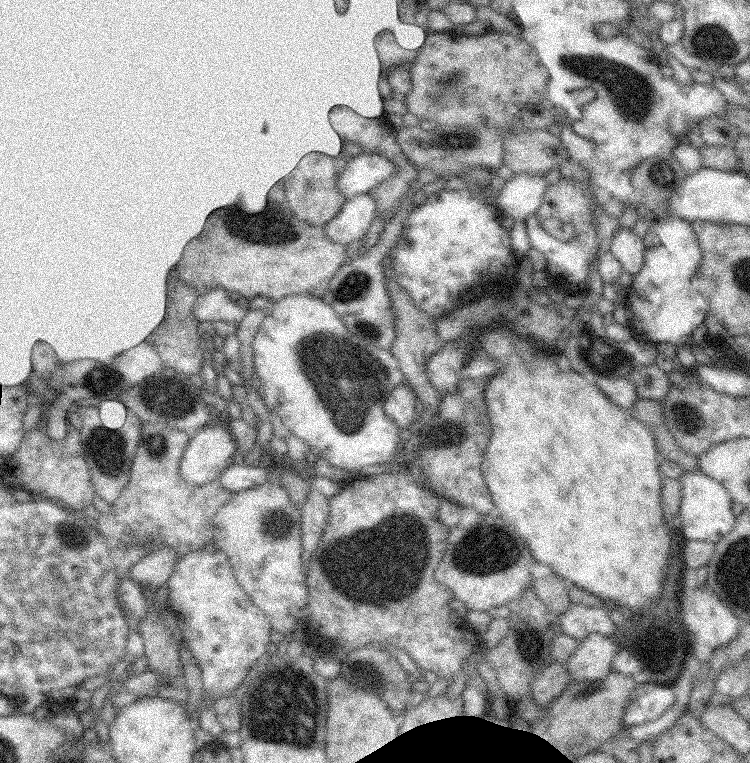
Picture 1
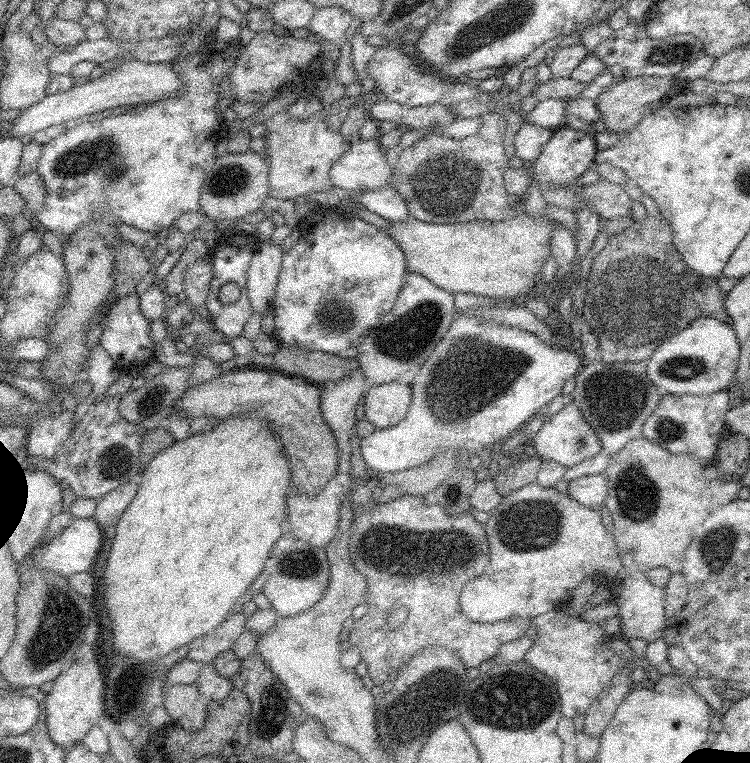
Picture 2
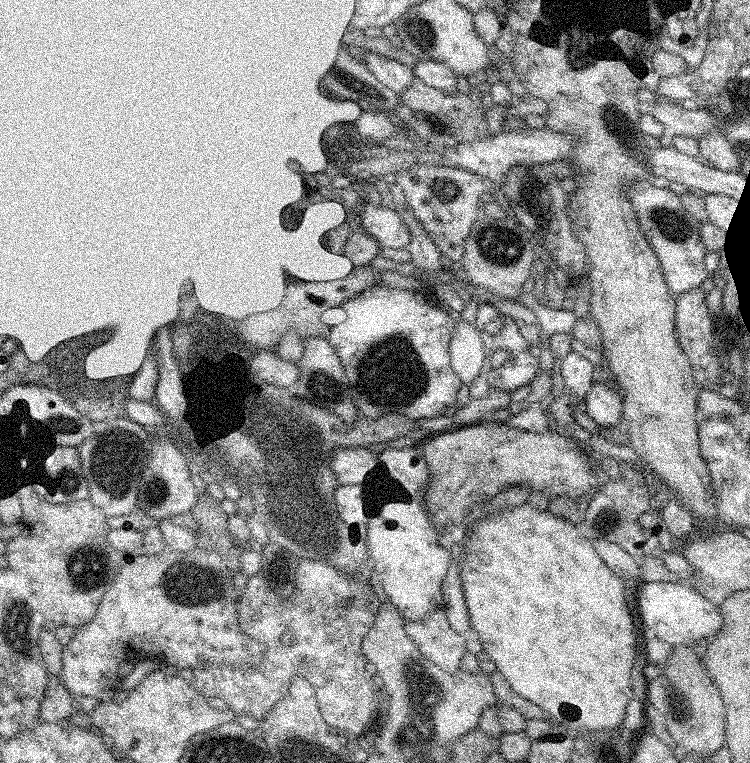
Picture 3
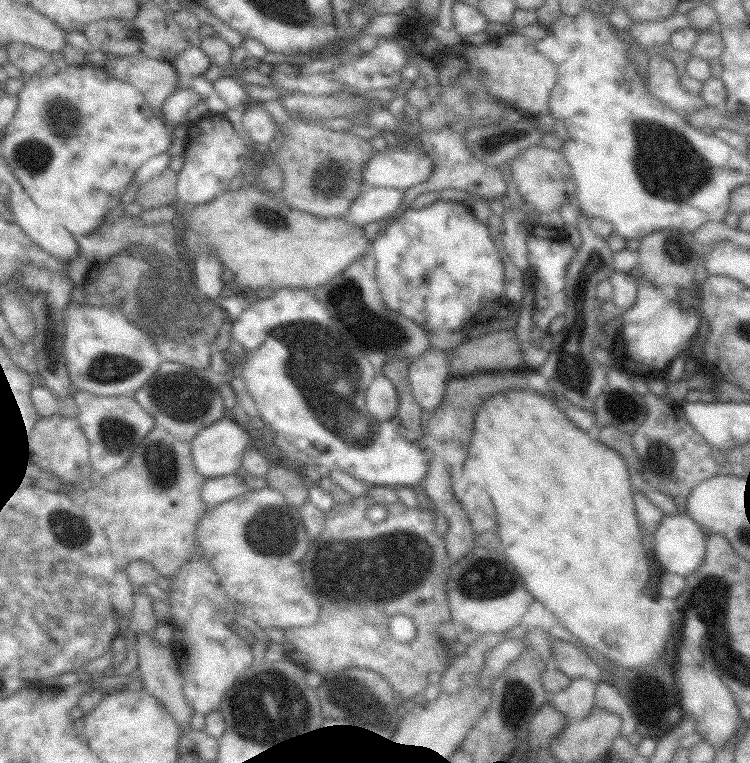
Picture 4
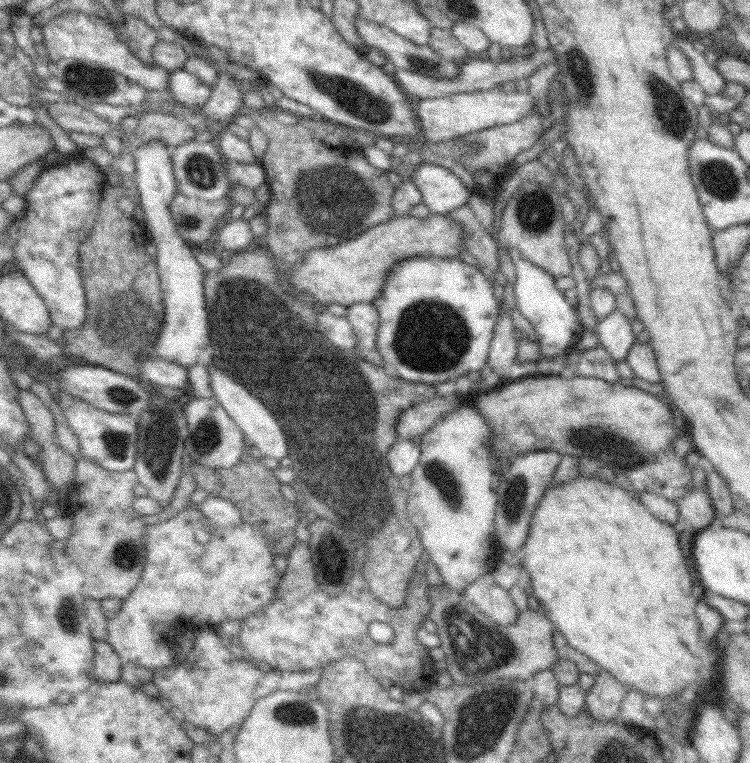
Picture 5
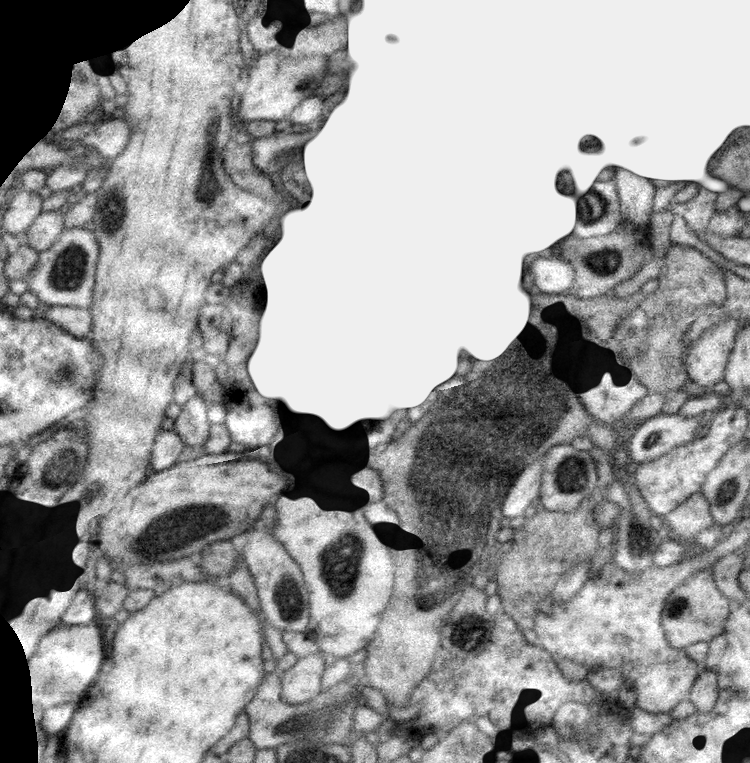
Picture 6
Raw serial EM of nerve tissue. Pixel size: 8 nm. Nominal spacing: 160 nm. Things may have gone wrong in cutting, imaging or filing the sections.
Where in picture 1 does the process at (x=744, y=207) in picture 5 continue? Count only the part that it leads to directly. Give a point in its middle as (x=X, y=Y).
(x=638, y=113)

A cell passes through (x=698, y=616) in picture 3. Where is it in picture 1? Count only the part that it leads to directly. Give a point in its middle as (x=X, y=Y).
(x=706, y=512)

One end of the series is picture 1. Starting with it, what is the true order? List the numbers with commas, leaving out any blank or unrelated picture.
1, 4, 2, 3, 5, 6

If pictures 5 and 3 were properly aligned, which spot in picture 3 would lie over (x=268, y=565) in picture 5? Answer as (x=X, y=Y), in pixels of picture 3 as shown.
(x=221, y=602)

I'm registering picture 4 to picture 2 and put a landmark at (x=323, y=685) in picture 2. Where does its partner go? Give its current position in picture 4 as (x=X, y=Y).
(x=466, y=700)

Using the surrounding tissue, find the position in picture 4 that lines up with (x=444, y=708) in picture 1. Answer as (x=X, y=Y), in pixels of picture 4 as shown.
(x=421, y=730)

